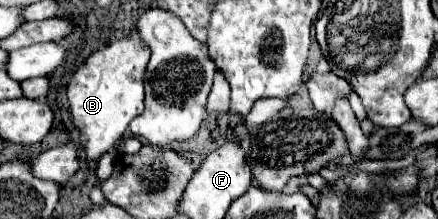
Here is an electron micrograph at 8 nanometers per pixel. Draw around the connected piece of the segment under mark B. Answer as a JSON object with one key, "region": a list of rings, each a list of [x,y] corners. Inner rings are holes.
{"region":[[[130,32],[124,40],[118,40],[114,44],[104,46],[102,50],[96,50],[90,54],[84,64],[78,66],[78,70],[70,76],[66,84],[66,96],[68,96],[68,110],[72,124],[80,130],[82,146],[86,152],[88,162],[98,162],[98,158],[114,148],[122,134],[126,132],[132,118],[142,114],[144,110],[144,66],[148,64],[150,50],[142,42],[138,42],[138,32]]]}

